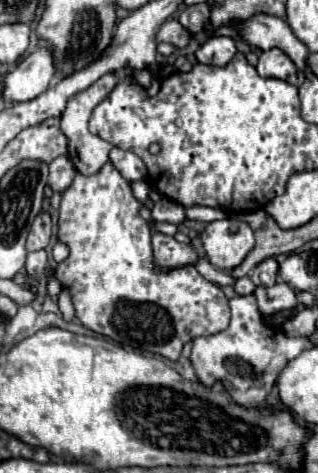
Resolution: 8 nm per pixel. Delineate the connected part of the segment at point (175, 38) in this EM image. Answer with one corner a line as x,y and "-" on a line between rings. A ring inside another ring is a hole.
166,20
156,36
158,42
168,42
172,44
174,48
186,48
192,40
192,34
178,22
178,20

